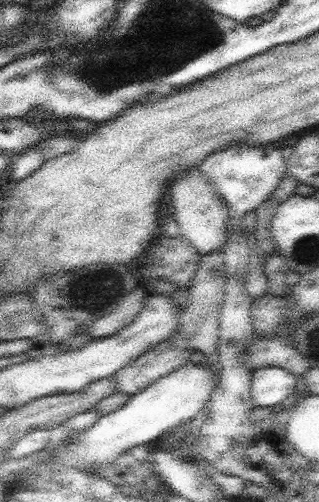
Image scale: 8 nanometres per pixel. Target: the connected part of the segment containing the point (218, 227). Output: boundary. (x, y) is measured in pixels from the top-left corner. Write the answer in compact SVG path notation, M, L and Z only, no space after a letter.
M199 167L186 170L170 184L168 194L172 196L172 216L179 224L180 234L194 245L197 254L202 257L210 252L223 250L224 244L228 242L230 209L204 172Z

